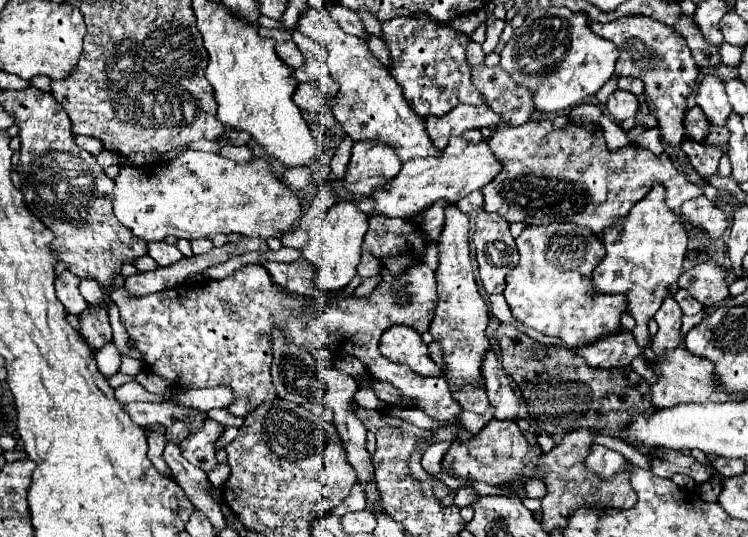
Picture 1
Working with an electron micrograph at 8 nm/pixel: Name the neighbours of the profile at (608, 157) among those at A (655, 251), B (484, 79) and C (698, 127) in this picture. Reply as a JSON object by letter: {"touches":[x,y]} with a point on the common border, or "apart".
{"A":{"touches":[642,199]},"B":{"touches":[516,125]},"C":"apart"}

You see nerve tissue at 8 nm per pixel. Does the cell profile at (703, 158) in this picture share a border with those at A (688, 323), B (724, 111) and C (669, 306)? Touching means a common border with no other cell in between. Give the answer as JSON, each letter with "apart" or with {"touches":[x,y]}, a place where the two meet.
{"A":"apart","B":"apart","C":"apart"}

